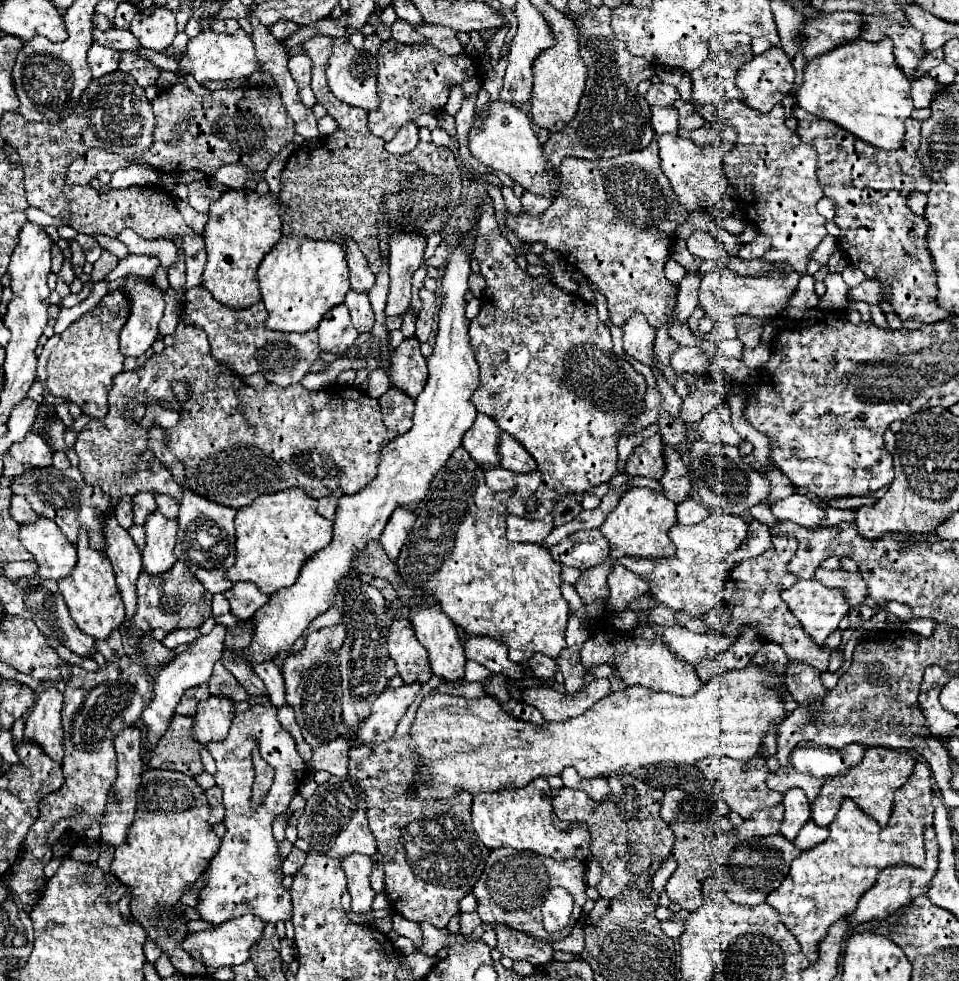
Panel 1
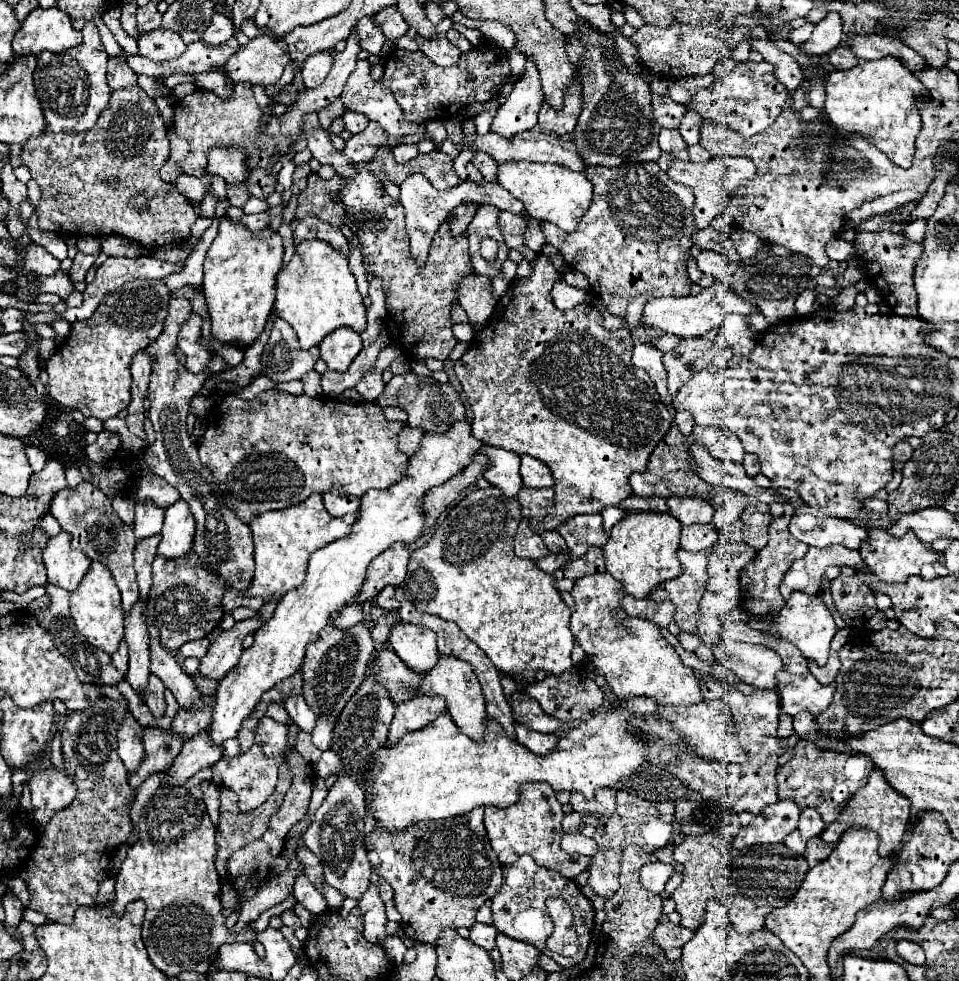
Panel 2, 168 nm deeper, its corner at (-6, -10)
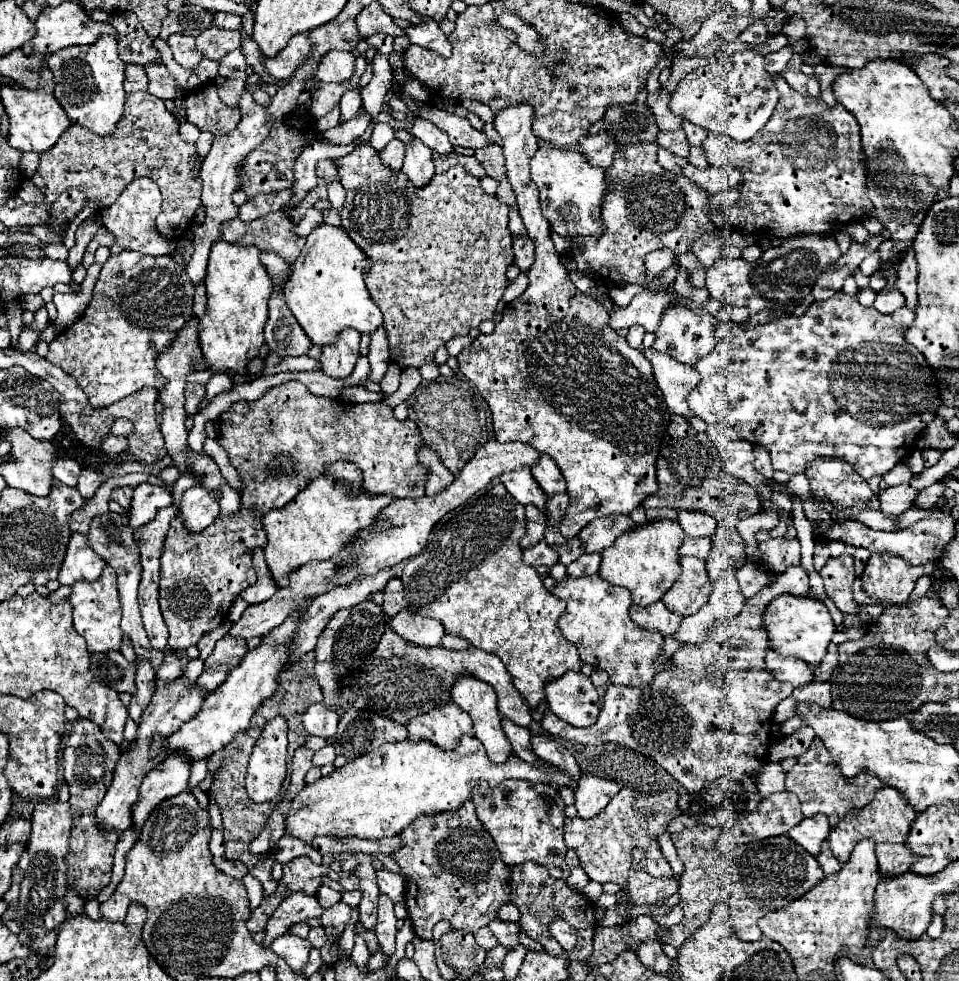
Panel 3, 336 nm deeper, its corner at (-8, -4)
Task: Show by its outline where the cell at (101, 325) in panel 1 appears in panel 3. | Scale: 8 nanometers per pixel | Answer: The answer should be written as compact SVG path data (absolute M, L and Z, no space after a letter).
M122 252L110 256L94 286L94 298L82 318L60 332L50 344L46 360L70 374L86 390L90 406L110 406L144 386L162 388L164 376L154 366L154 356L164 350L178 330L194 316L194 288L170 256L144 256Z

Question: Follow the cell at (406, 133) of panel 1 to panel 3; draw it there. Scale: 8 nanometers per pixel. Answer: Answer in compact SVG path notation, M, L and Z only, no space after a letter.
M392 140L382 152L380 152L380 158L382 162L386 162L392 170L400 170L402 168L402 162L404 162L404 152L406 152L406 146L400 142L400 140Z

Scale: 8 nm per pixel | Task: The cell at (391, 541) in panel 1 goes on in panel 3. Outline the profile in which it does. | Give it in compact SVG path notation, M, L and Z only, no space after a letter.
M384 568L382 572L378 572L378 574L374 574L374 576L364 576L362 580L354 580L354 584L350 584L350 586L346 586L346 588L338 586L338 588L332 588L330 592L326 592L326 594L314 598L314 604L306 610L306 614L304 614L300 626L298 626L298 634L296 634L296 638L294 638L294 654L290 654L290 662L288 662L288 664L294 664L294 660L298 660L298 656L304 656L306 652L314 650L316 640L318 640L318 634L324 630L324 626L328 624L328 620L330 620L338 610L342 610L342 608L352 608L352 606L356 606L358 602L368 600L372 594L382 592L384 586L386 586L386 582L388 582L392 576L394 576L394 570L392 570L392 568Z

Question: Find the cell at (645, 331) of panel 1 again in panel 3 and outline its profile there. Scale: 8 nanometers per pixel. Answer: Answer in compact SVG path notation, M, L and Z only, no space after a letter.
M646 348L644 356L650 360L654 368L654 378L658 382L658 388L664 394L668 410L684 418L692 418L694 414L686 404L686 394L698 384L700 380L698 372L690 366L676 362L666 354L654 352L654 348Z

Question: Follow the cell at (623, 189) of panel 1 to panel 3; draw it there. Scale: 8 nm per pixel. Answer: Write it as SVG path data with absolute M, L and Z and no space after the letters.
M636 144L626 146L618 150L618 156L614 156L614 164L606 170L606 192L602 202L602 222L604 222L604 234L602 236L576 236L572 240L578 242L574 248L574 260L578 264L578 270L586 276L594 276L600 284L606 286L626 286L626 284L644 284L646 282L646 266L644 258L646 254L654 250L672 250L676 258L690 250L690 244L700 238L704 232L712 228L710 218L704 212L704 206L708 204L708 194L694 186L688 178L682 174L672 174L658 166L656 162L658 144Z

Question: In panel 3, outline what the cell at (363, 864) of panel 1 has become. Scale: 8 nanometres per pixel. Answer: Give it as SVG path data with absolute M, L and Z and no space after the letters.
M380 894L378 900L378 922L376 922L376 938L384 954L394 952L394 938L396 938L396 916L394 916L394 902Z

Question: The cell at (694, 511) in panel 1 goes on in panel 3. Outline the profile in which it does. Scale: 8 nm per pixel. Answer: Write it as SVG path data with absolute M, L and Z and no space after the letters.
M706 536L700 538L686 538L678 550L680 556L696 556L696 558L706 558L710 554L712 540L706 540Z

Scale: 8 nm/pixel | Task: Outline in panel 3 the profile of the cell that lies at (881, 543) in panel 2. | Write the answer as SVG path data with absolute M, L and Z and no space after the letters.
M872 552L866 570L862 574L864 590L884 606L902 604L914 590L916 580L922 574L934 574L940 566L936 562L924 562L920 566L910 566L898 556L886 556L884 552Z

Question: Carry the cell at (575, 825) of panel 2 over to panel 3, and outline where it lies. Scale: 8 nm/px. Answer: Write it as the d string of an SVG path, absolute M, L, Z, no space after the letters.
M622 788L606 806L606 810L600 812L600 816L594 816L590 820L582 820L580 816L566 818L564 842L568 848L574 848L578 852L580 866L586 870L590 880L600 884L614 882L624 886L628 878L626 864L630 862L632 848L644 848L648 860L656 860L662 856L658 848L658 836L666 832L670 820L680 816L678 796L680 794L674 790L646 794L632 788Z

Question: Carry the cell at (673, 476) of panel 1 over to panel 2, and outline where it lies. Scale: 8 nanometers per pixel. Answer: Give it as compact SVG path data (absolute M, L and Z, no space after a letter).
M668 498L670 514L680 520L682 526L692 524L712 524L712 506L708 502L700 502L700 498Z

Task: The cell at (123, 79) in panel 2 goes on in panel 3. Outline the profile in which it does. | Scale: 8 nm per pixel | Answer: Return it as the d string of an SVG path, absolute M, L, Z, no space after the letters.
M126 64L126 80L124 80L124 90L126 94L136 92L136 90L148 90L148 78L142 66L136 64Z

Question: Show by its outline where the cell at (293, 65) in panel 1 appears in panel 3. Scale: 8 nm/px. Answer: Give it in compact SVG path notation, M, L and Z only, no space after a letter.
M326 52L318 64L318 72L314 74L316 80L322 82L342 82L350 80L354 72L354 54L350 52Z

